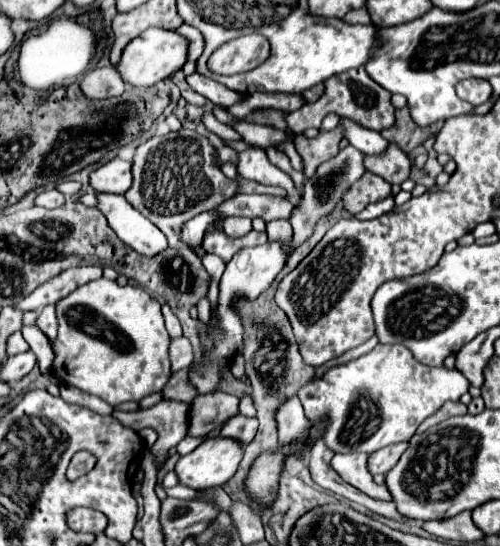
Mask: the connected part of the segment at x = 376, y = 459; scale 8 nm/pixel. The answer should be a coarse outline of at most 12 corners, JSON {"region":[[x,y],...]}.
{"region":[[409,443],[387,445],[369,455],[373,475],[387,473]]}

